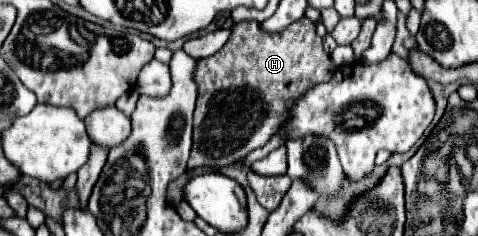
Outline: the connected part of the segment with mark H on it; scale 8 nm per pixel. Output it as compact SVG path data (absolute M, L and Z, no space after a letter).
M309 18L297 20L281 36L265 36L257 22L233 24L225 46L197 64L199 96L189 168L229 166L243 160L251 150L265 146L289 118L289 106L315 84L329 82L335 70Z

